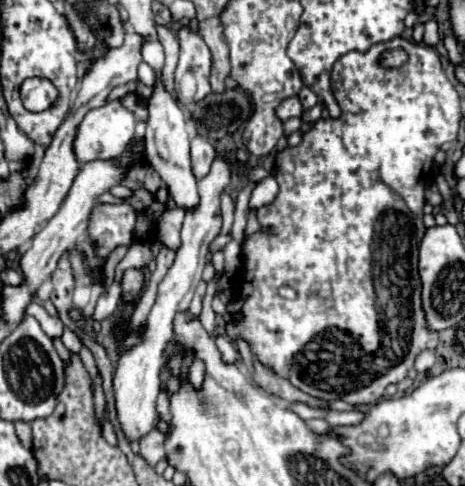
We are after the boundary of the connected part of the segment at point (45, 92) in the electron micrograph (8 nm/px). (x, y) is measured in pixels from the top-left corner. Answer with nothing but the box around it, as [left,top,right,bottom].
[20,77,60,113]

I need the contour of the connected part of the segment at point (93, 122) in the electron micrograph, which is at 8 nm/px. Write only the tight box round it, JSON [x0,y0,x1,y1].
[74,101,136,163]

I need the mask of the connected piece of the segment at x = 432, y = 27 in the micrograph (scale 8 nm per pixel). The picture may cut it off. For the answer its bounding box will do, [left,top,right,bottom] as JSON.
[423,19,442,46]

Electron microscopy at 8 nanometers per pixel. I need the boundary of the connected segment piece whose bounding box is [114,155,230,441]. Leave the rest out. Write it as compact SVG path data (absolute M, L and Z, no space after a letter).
M216 157L212 163L210 173L198 181L198 193L200 193L200 205L196 211L188 211L184 225L182 225L182 243L176 249L176 259L166 277L158 285L156 303L148 315L148 323L142 331L142 341L134 345L132 349L124 351L116 373L114 373L114 393L116 393L116 411L118 421L130 441L144 437L156 423L156 397L160 391L160 375L164 371L166 363L166 349L174 339L174 319L178 313L186 313L196 285L202 279L202 271L206 265L206 255L210 243L216 239L222 227L220 217L220 193L230 183L230 161L226 157Z

